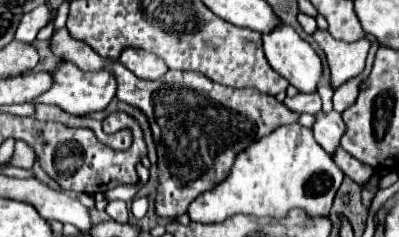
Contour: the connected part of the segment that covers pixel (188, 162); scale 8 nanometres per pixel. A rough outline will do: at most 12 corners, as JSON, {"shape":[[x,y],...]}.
{"shape":[[67,28],[54,55],[111,72],[147,114],[159,216],[221,182],[237,150],[299,116],[269,94],[169,70],[137,78]]}

